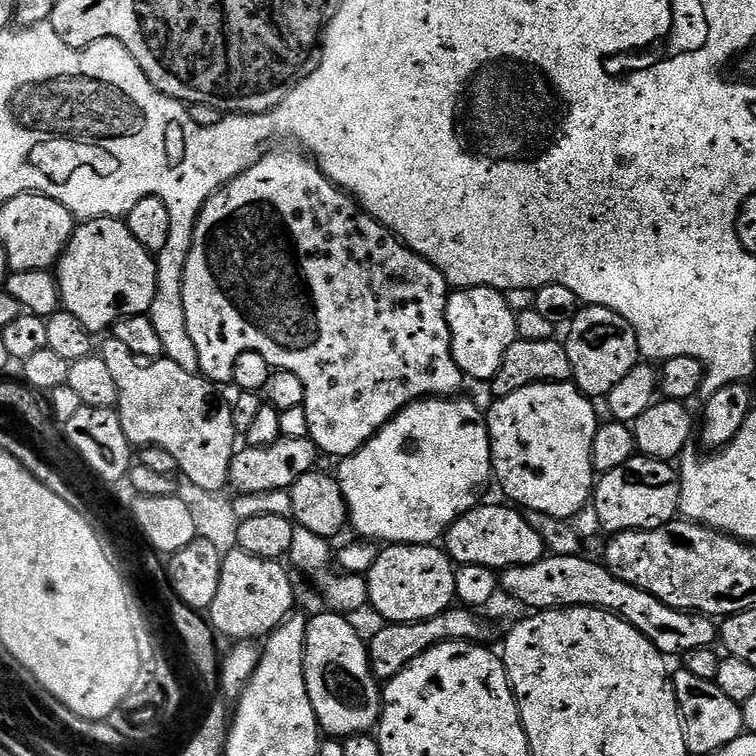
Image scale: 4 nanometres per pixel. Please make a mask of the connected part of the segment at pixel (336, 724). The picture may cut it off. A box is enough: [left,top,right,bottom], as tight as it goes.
[304,610,382,738]

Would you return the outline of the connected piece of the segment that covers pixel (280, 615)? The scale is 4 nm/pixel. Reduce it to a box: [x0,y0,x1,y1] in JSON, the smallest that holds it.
[210,550,296,642]

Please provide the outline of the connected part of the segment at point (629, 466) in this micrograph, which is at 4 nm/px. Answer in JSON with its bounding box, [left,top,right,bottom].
[594,455,680,534]

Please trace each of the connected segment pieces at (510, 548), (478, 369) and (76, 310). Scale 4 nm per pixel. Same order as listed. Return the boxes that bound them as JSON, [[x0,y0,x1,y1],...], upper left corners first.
[[442,503,544,570],[446,288,517,382],[54,216,158,334]]

